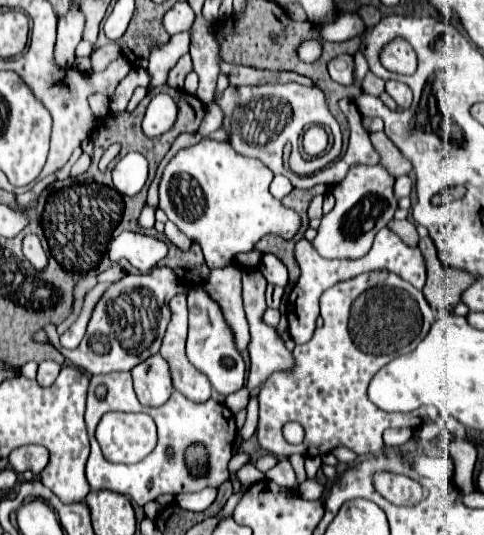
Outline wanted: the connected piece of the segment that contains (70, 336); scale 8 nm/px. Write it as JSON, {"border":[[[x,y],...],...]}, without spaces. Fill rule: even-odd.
{"border":[[[84,309],[84,311],[80,313],[80,317],[74,321],[74,325],[72,325],[66,333],[60,335],[60,343],[62,343],[64,347],[68,347],[68,349],[76,349],[76,347],[80,345],[82,337],[84,337],[84,333],[86,333],[88,319],[90,319],[90,313]]]}

